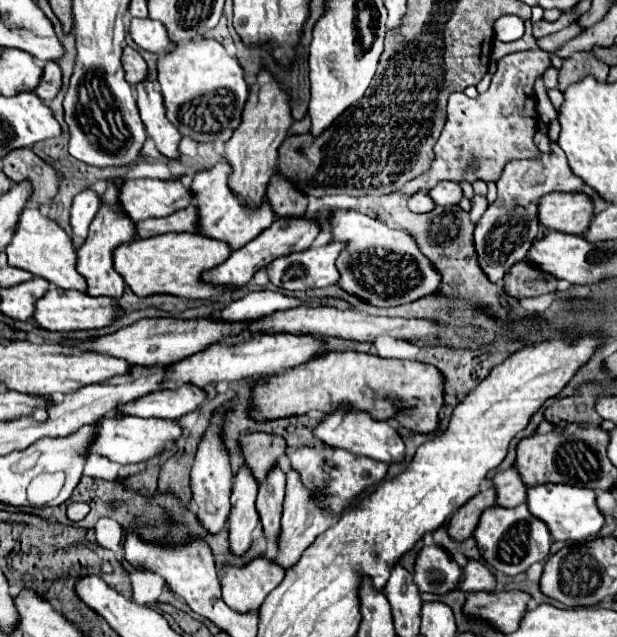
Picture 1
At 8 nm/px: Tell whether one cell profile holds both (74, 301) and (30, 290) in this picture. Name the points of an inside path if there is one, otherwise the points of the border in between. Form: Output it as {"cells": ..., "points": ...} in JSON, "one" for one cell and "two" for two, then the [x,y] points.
{"cells":"two","points":[[33,321],[33,315],[35,314],[35,305],[37,304],[37,301],[41,297],[43,297],[45,293],[47,293],[51,285]]}

